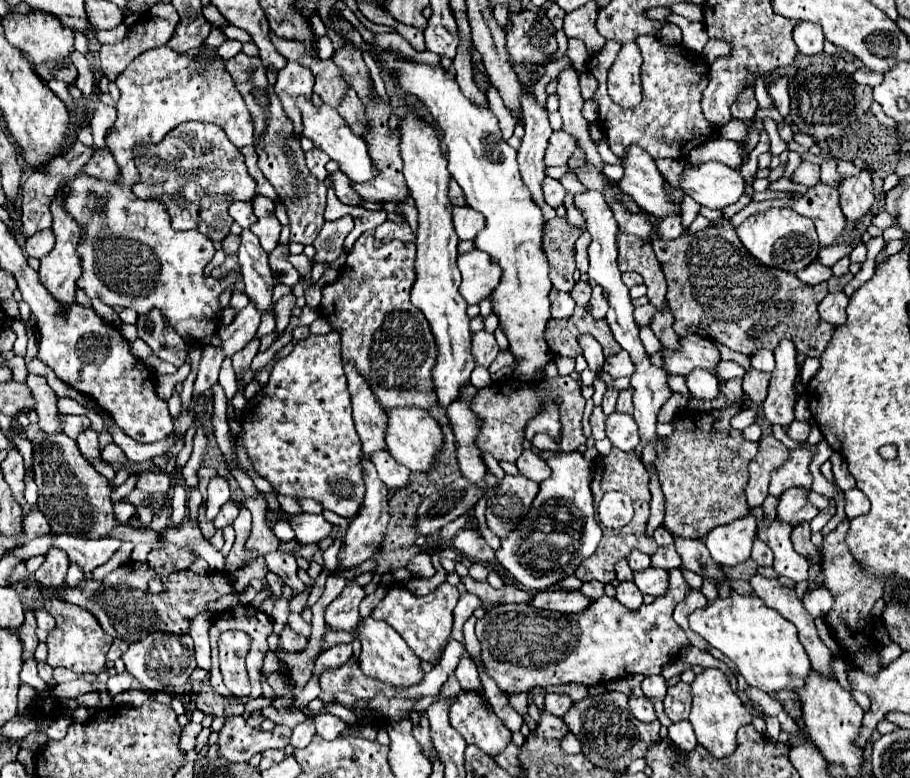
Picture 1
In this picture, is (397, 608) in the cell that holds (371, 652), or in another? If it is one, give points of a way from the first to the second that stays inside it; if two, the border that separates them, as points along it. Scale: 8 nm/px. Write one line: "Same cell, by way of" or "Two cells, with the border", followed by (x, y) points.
Two cells, with the border (371, 617), (376, 620), (383, 620), (392, 626), (416, 653), (416, 656), (423, 661)

